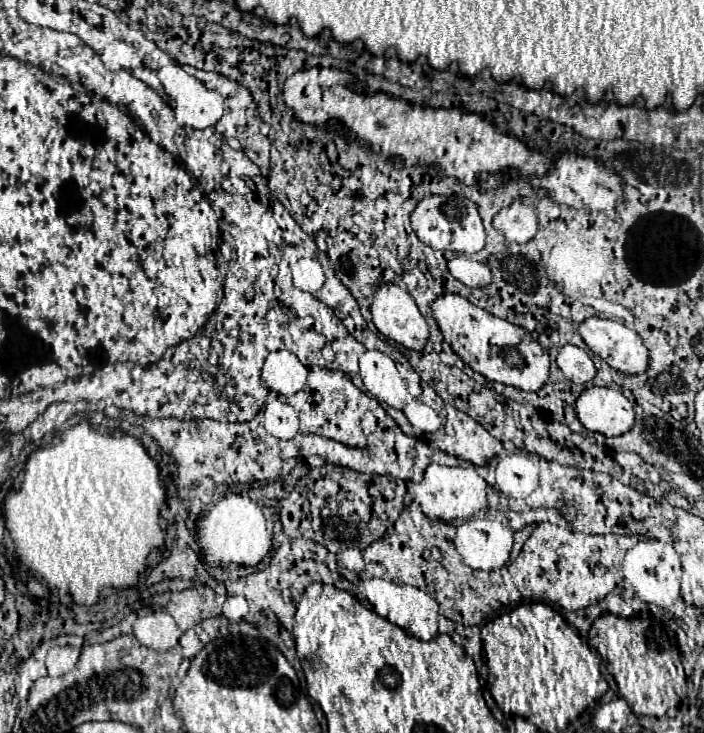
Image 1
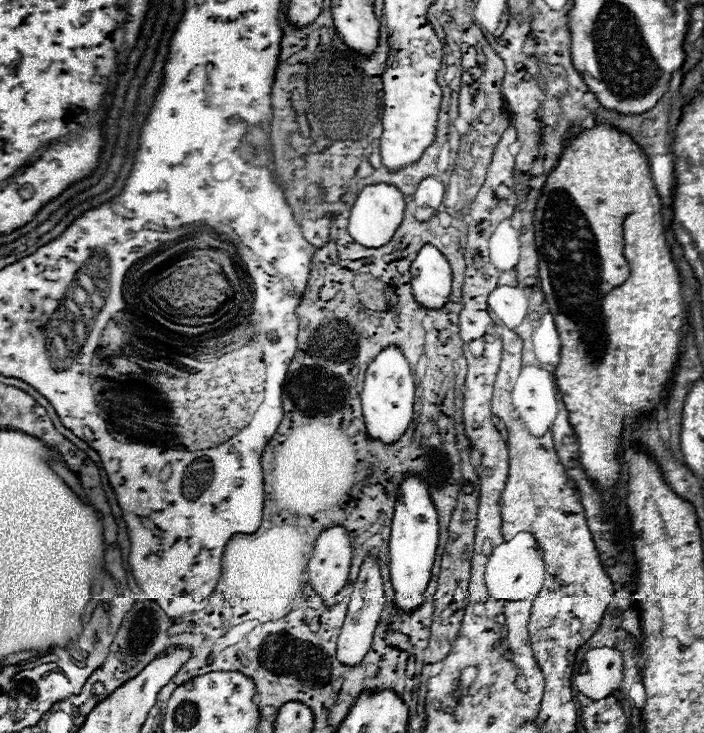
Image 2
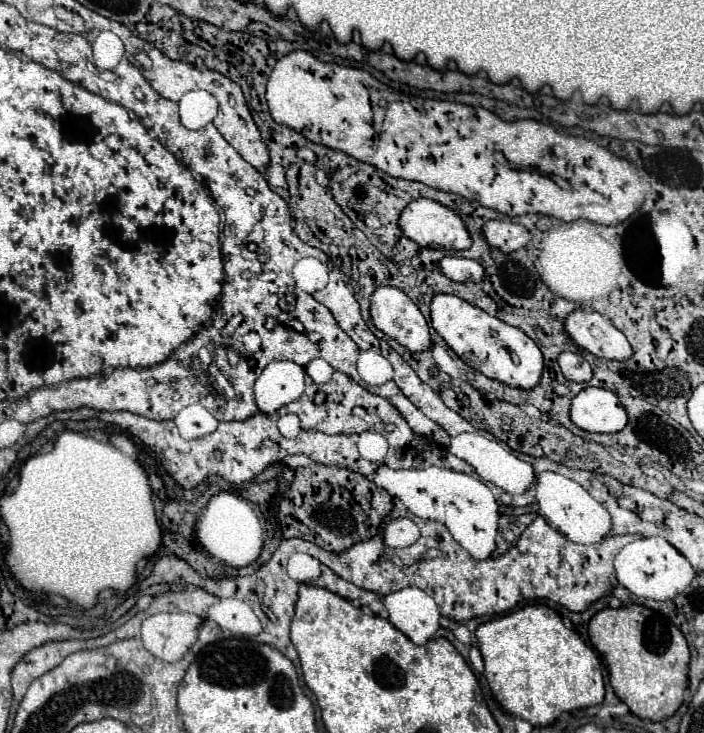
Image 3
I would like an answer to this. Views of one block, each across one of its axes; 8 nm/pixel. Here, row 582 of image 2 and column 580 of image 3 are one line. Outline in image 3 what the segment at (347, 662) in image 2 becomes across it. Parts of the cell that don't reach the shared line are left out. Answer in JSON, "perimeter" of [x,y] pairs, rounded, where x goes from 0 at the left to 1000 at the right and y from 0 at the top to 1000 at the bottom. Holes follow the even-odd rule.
{"perimeter":[[[798,480],[793,497],[798,510],[813,521],[835,521],[841,516],[841,499],[821,480]]]}

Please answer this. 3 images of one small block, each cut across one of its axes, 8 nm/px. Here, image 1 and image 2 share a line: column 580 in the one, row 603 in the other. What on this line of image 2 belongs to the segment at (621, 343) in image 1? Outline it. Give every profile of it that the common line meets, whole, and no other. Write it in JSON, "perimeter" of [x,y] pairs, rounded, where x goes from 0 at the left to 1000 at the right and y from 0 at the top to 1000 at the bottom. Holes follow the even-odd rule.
{"perimeter":[[[472,718],[452,731],[443,761],[438,767],[435,786],[438,797],[463,827],[472,827],[480,810],[491,802],[497,783],[497,764],[500,764],[500,745],[486,718]]]}

